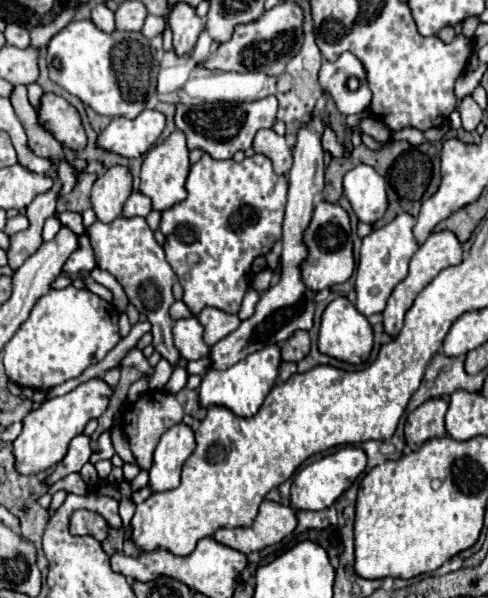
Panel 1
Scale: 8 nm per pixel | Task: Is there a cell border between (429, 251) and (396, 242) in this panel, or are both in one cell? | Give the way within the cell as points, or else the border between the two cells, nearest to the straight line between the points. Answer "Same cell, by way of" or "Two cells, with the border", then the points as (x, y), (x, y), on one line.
Two cells, with the border (382, 314), (394, 287), (408, 275), (410, 259), (418, 251), (419, 245)

